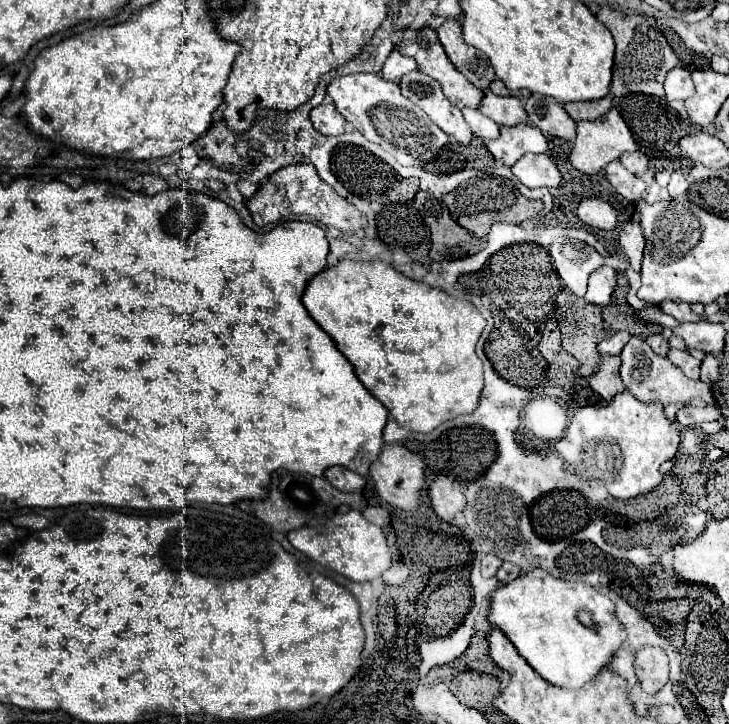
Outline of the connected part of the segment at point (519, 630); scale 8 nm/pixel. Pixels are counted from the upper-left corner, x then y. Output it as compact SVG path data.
M543 568L521 572L515 580L501 584L491 594L487 620L491 626L505 632L505 636L511 640L517 652L531 664L531 668L539 676L563 688L581 688L587 680L591 680L591 676L595 676L603 666L611 662L615 650L627 636L623 626L615 618L615 604L605 594L583 582L553 578Z

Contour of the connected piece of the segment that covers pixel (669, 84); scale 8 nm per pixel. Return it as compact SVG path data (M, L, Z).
M675 66L665 78L665 98L669 102L687 100L689 96L693 96L693 92L695 92L695 86L691 80L691 72L681 66Z

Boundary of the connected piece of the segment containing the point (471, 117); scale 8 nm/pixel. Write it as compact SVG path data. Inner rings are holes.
M463 108L463 116L465 116L465 122L471 126L473 134L483 138L483 140L493 140L499 136L499 126L497 122L489 120L487 116L483 116L479 110L473 110L473 108Z

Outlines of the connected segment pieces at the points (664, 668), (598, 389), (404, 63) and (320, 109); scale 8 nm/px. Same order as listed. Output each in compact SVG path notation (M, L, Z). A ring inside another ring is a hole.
M653 646L641 648L635 654L633 666L641 688L649 694L655 694L659 690L659 684L667 682L669 666L667 666L667 656L661 648L653 648Z
M601 356L599 370L593 376L589 376L589 386L595 394L601 396L601 404L609 404L615 398L615 394L625 392L623 380L619 376L619 366L619 356Z
M393 50L393 52L389 54L389 58L385 60L383 68L381 68L381 76L387 78L387 80L397 82L397 80L401 80L401 76L413 72L415 68L417 68L415 60L405 58L405 56L401 56L397 50Z
M319 104L311 110L311 122L317 132L325 136L339 136L345 132L345 118L333 104Z

